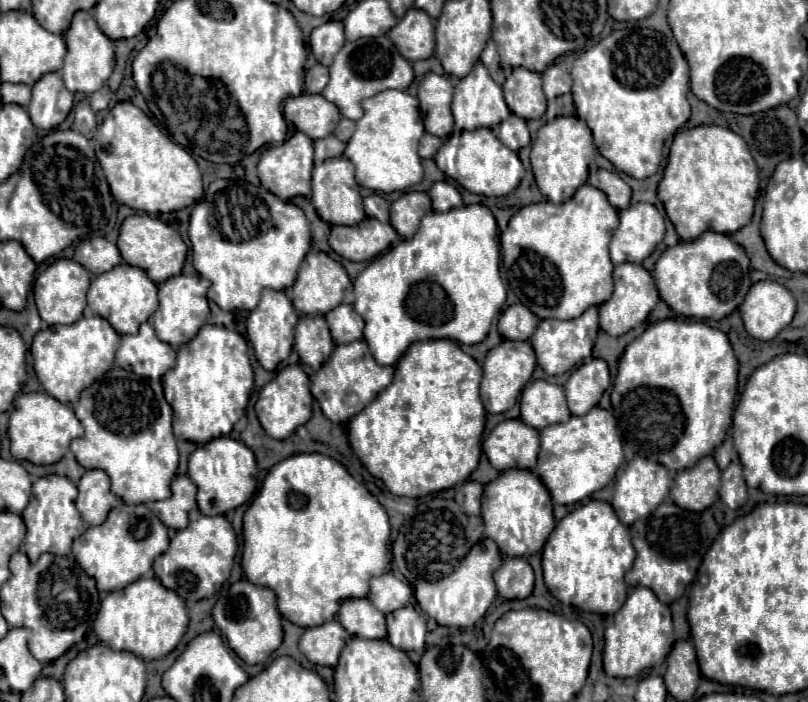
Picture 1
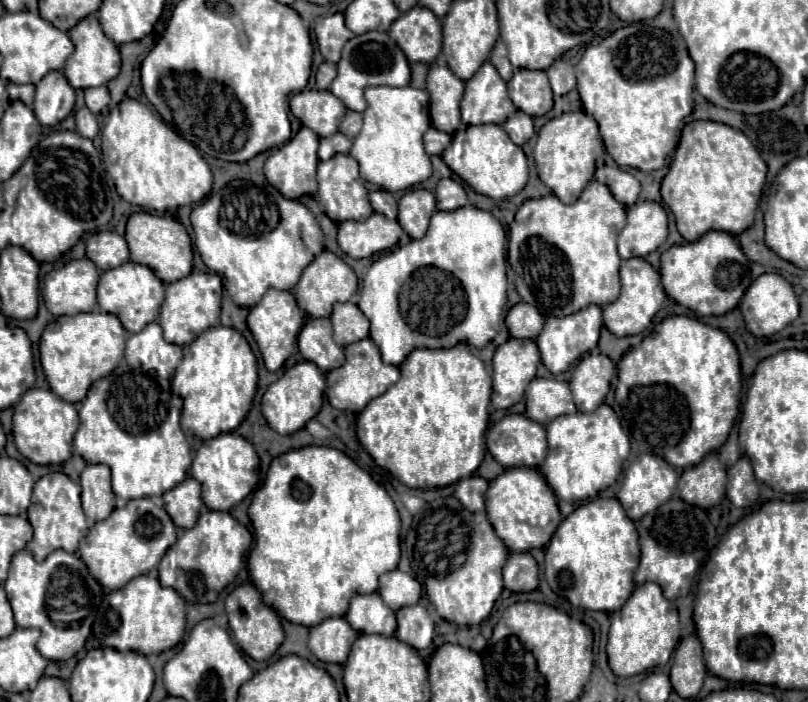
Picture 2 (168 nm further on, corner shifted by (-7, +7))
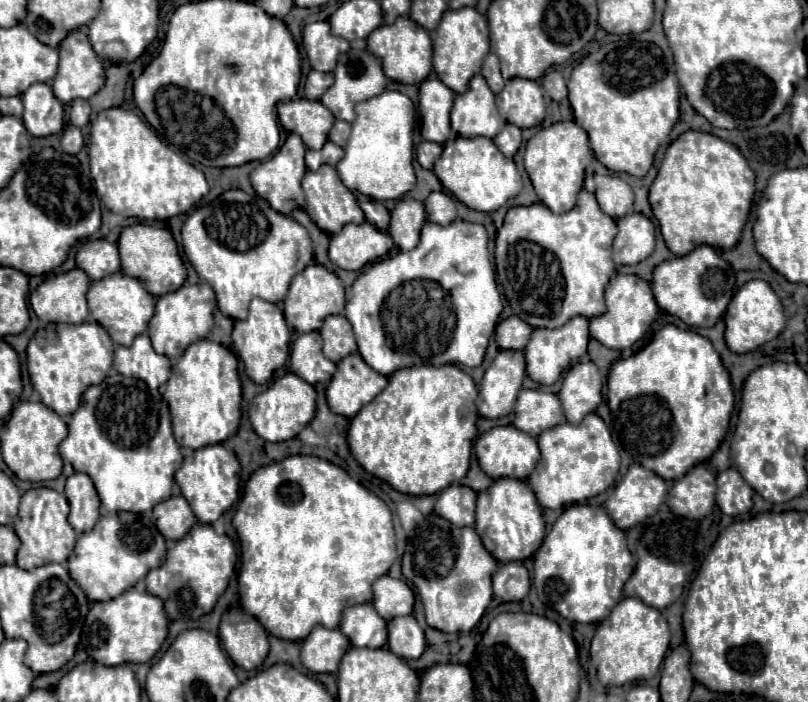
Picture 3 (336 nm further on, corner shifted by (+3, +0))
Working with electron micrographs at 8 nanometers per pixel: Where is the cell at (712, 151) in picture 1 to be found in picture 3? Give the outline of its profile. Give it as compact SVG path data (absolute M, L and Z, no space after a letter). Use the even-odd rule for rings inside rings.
M684 131L676 141L670 143L670 147L666 149L666 155L664 155L664 161L662 161L662 173L658 169L658 175L650 187L650 205L652 205L652 211L654 211L654 217L658 219L660 223L660 231L662 231L662 237L668 245L668 249L674 253L674 255L686 255L688 251L692 251L692 247L700 245L700 243L708 243L716 249L732 249L738 239L740 239L740 233L742 233L742 227L748 219L748 213L750 213L750 207L752 207L752 197L754 197L754 171L748 167L746 159L742 157L742 153L738 151L738 147L734 147L732 143L716 137L716 135L710 135L710 133L704 133L704 131Z

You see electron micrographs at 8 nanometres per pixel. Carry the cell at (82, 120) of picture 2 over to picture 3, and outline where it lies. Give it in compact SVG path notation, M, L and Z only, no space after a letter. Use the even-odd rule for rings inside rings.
M66 125L64 135L62 135L62 149L68 151L70 155L76 155L84 145L84 135L76 125Z

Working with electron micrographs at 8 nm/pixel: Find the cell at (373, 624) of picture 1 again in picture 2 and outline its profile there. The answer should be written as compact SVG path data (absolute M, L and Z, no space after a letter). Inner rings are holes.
M358 594L350 600L350 610L346 620L354 624L354 630L364 634L382 634L394 636L396 632L396 614L394 610L386 608L382 598L374 594Z

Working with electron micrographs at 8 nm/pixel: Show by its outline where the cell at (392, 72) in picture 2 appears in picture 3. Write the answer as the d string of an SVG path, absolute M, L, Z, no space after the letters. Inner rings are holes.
M352 47L338 57L338 65L334 71L334 85L322 95L320 101L336 115L336 119L352 123L356 119L356 113L354 113L356 103L380 95L386 89L386 85L388 85L388 77L384 75L380 59L372 55L368 49Z

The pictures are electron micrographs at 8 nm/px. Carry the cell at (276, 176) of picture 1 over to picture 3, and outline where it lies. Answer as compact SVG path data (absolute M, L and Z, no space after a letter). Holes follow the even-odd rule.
M290 133L290 137L286 139L286 143L266 161L262 161L252 173L250 173L250 183L254 187L254 191L268 199L270 207L290 215L294 209L304 207L304 191L300 187L300 181L306 173L306 165L304 165L304 153L306 153L306 145L302 143L302 139L294 133Z

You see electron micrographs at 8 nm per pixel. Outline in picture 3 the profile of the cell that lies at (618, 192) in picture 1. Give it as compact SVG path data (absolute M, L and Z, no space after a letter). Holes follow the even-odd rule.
M596 175L594 195L600 203L600 209L612 219L622 219L634 203L634 193L626 181L616 175Z

